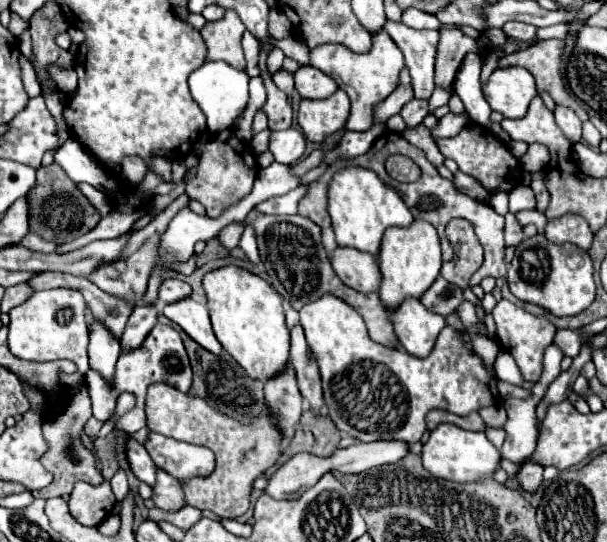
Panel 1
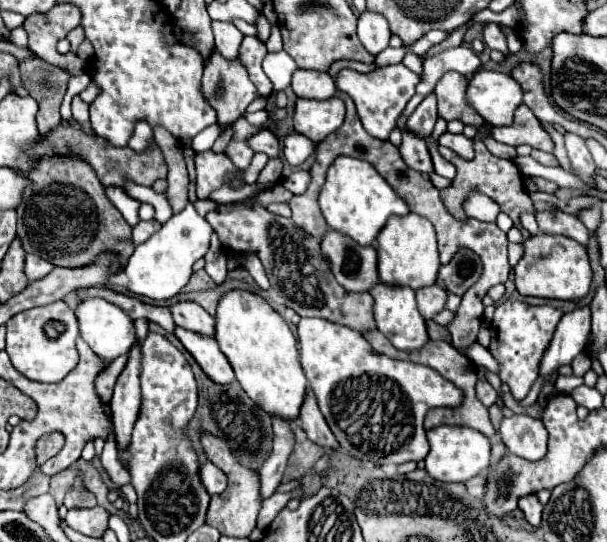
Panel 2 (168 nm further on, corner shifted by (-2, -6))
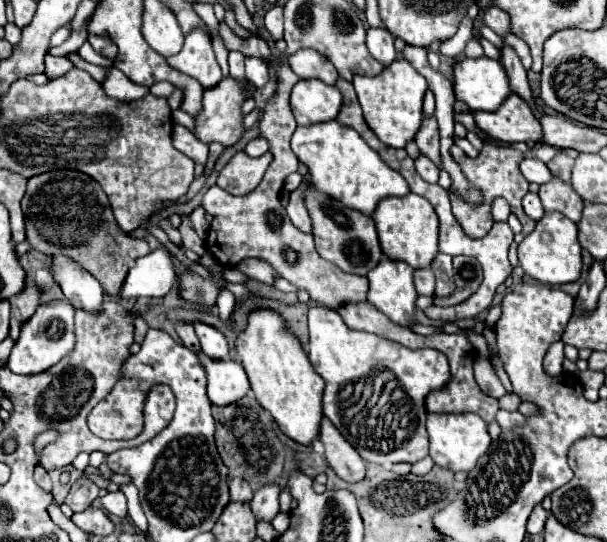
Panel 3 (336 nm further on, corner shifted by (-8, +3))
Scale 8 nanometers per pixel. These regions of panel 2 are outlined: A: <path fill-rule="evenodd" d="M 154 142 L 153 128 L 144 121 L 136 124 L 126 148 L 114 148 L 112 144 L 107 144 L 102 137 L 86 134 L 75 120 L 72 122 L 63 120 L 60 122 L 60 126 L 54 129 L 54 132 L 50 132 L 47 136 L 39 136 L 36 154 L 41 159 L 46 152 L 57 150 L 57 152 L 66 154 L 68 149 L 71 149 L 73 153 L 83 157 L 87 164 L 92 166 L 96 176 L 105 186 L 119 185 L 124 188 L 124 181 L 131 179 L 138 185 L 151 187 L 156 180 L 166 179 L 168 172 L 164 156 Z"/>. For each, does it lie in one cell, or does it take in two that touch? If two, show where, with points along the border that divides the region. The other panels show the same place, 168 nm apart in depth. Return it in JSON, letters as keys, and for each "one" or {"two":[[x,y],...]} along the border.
{"A":{"two":[[154,143],[143,152],[135,152],[127,146]]}}

